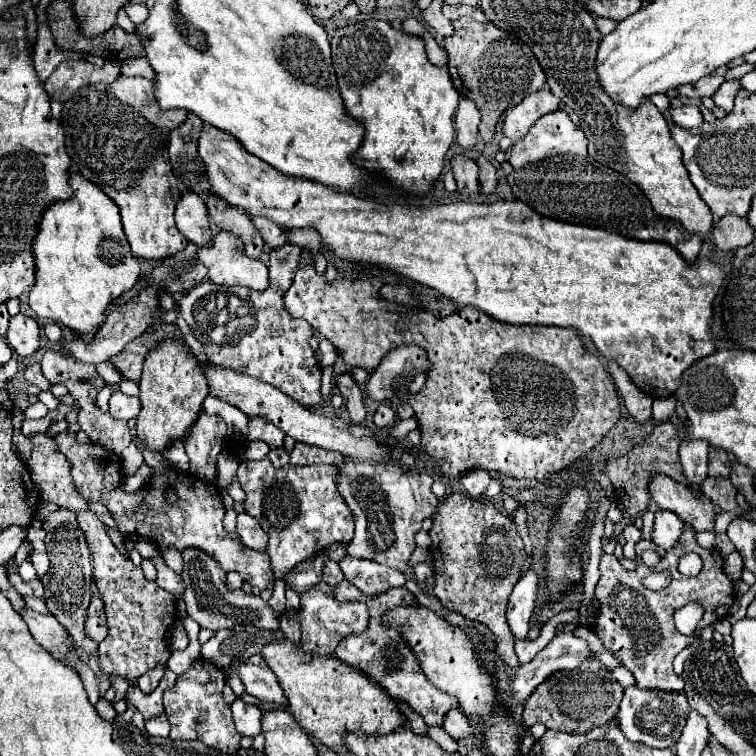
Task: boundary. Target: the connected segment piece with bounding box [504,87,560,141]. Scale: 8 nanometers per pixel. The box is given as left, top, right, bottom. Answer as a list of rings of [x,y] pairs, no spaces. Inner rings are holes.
[[[542,87],[540,91],[532,93],[530,97],[524,97],[516,107],[512,107],[506,113],[504,119],[504,135],[510,137],[512,141],[522,139],[530,127],[534,125],[534,121],[550,111],[556,111],[560,105],[558,97],[554,97],[548,87]]]

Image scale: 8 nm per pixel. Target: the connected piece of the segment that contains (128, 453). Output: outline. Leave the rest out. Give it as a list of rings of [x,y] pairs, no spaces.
[[[132,441],[122,453],[120,453],[120,465],[124,465],[126,475],[134,475],[138,471],[138,467],[144,465],[144,457],[140,453],[140,449],[136,447],[136,441]]]

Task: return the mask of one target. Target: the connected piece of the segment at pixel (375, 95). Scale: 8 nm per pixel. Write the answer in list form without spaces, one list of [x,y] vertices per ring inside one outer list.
[[[380,19],[340,27],[330,43],[344,105],[366,127],[360,151],[354,155],[356,163],[380,171],[384,179],[404,191],[428,193],[454,141],[452,117],[458,93],[448,69],[430,63],[420,37],[394,29]]]

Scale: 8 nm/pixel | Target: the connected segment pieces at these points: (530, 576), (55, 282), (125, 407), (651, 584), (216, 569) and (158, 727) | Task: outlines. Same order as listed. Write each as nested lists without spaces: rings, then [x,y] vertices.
[[[530,567],[528,573],[516,583],[512,597],[508,599],[508,623],[516,637],[526,639],[526,633],[530,629],[530,619],[538,597],[538,581],[538,573]]]
[[[70,171],[68,181],[74,191],[72,199],[46,205],[36,227],[32,241],[36,283],[28,295],[28,305],[38,317],[76,329],[84,341],[90,341],[104,321],[108,303],[136,285],[140,263],[126,241],[118,205],[78,171]]]
[[[120,391],[112,393],[109,402],[109,413],[114,419],[125,420],[138,417],[140,413],[140,399],[138,397],[128,397]]]
[[[662,571],[662,573],[650,573],[650,575],[646,575],[644,577],[644,585],[648,587],[648,589],[664,589],[666,585],[668,585],[668,581],[670,581],[670,575],[668,575],[668,571]]]
[[[184,549],[184,569],[182,579],[186,583],[184,603],[188,609],[188,615],[198,621],[202,629],[230,629],[234,625],[252,625],[260,629],[278,629],[278,613],[270,609],[266,601],[262,601],[256,595],[246,595],[244,591],[230,591],[226,585],[226,573],[218,565],[216,559],[208,557],[208,553],[200,553],[198,549]]]
[[[166,713],[148,719],[148,721],[146,721],[146,731],[148,731],[150,735],[168,737],[168,733],[170,733],[170,725],[168,725],[168,717],[166,717]]]

